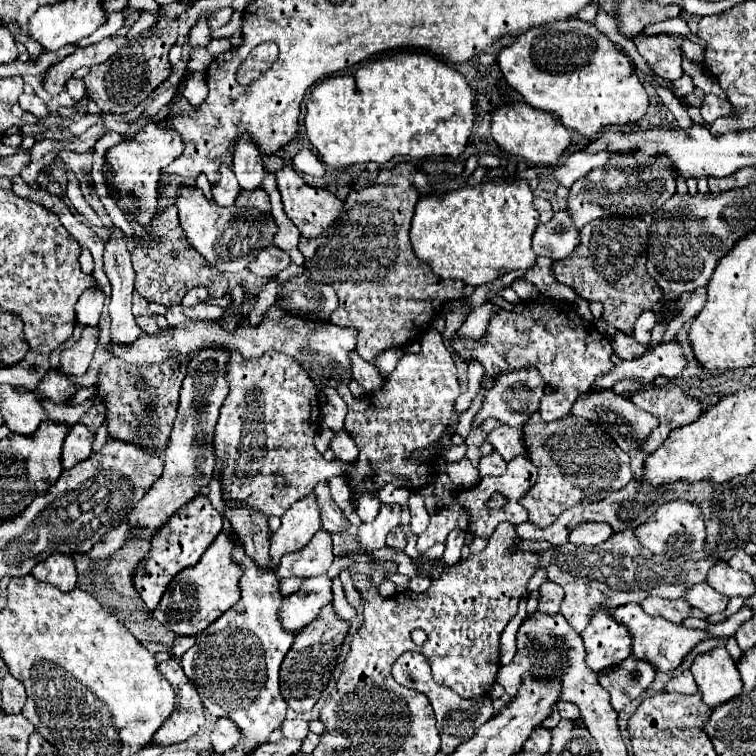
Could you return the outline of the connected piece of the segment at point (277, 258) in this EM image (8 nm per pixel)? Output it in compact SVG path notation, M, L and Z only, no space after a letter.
M275 244L265 246L263 250L259 250L257 258L251 260L247 264L247 268L255 274L255 276L263 276L263 278L271 278L277 276L283 268L289 266L289 254L283 252L281 248L277 248Z

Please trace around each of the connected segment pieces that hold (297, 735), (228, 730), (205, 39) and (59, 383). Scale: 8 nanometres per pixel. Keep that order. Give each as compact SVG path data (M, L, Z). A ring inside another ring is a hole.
M295 718L295 720L285 720L281 724L281 732L285 738L295 738L295 740L305 740L305 736L309 734L309 722Z
M219 718L219 720L215 722L215 730L211 732L213 750L215 750L217 754L229 752L237 742L239 742L239 730L235 728L235 724L231 724L231 720Z
M203 16L193 28L191 28L191 46L207 46L209 44L209 26L207 16Z
M49 370L43 376L43 380L37 384L37 388L41 394L45 394L53 402L61 402L61 404L69 404L71 396L73 396L73 384L69 384L69 376L65 376L59 370Z

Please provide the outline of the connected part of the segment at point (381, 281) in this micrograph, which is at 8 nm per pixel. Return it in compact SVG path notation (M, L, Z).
M403 176L389 180L387 184L375 184L371 188L363 188L359 192L351 192L345 200L345 208L323 236L315 240L299 240L299 250L305 256L305 268L323 284L329 284L339 298L339 308L331 316L331 322L341 328L355 328L357 330L357 354L367 360L375 362L375 358L393 346L407 346L421 338L425 330L431 328L431 322L439 316L443 308L443 300L459 298L463 290L463 282L457 280L443 280L431 274L431 268L423 264L411 250L409 242L409 224L413 218L415 204L419 200L419 192L405 180Z

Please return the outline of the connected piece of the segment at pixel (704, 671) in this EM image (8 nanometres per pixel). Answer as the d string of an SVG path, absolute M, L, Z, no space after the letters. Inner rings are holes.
M723 646L697 656L691 672L695 676L703 702L709 708L717 708L741 694L743 684L739 670Z

